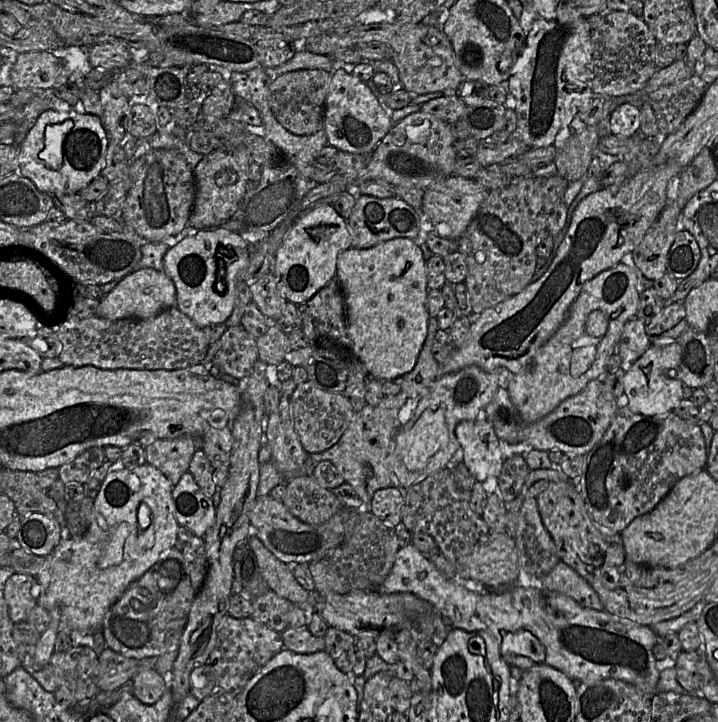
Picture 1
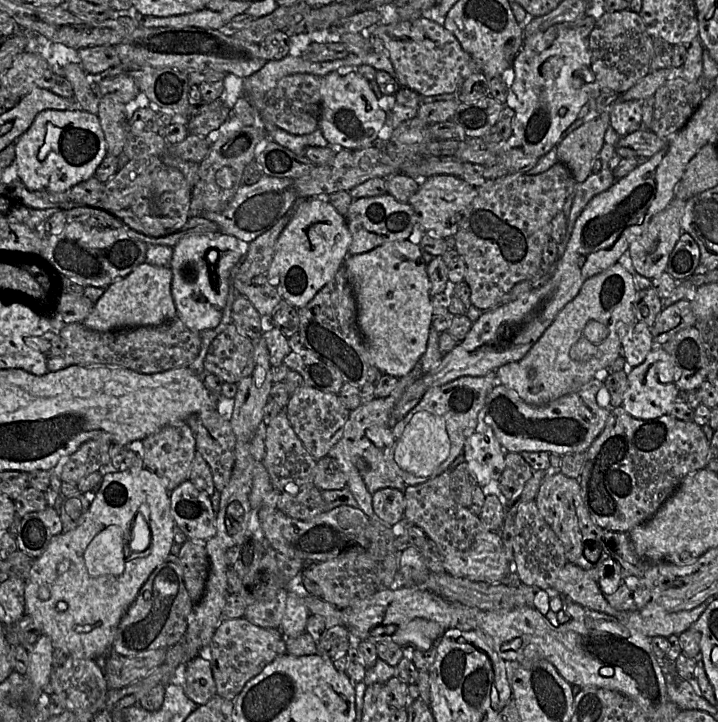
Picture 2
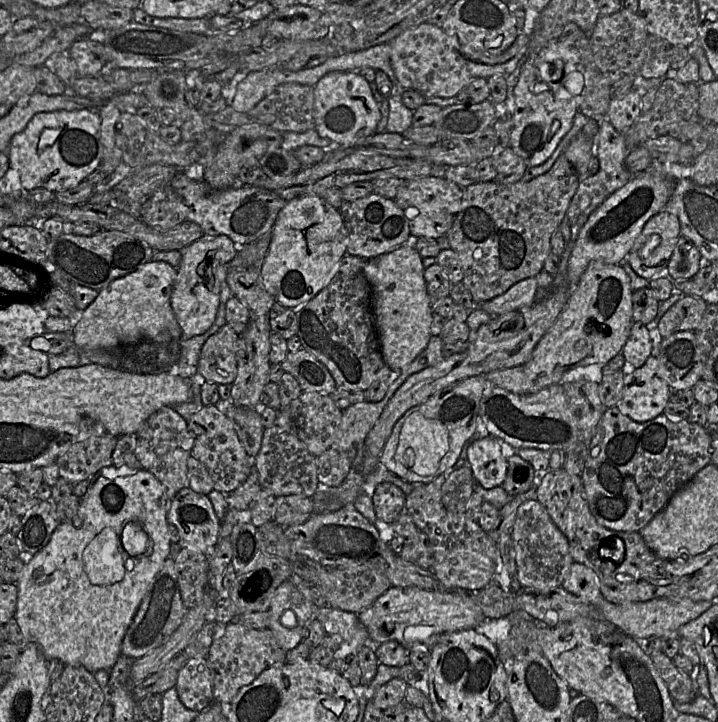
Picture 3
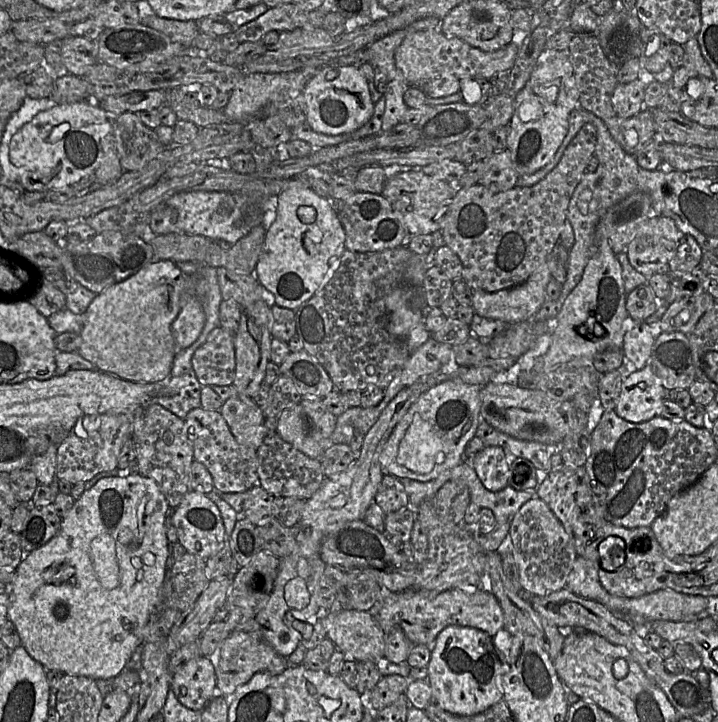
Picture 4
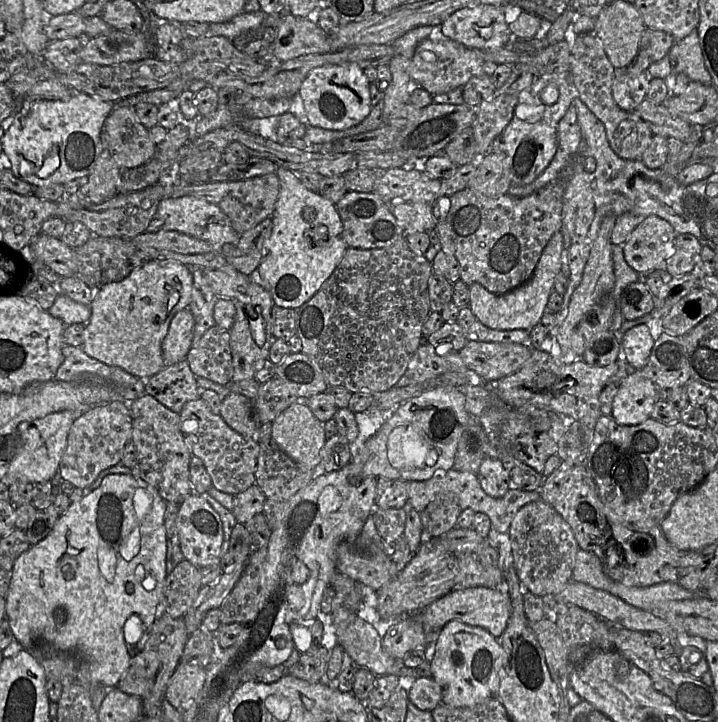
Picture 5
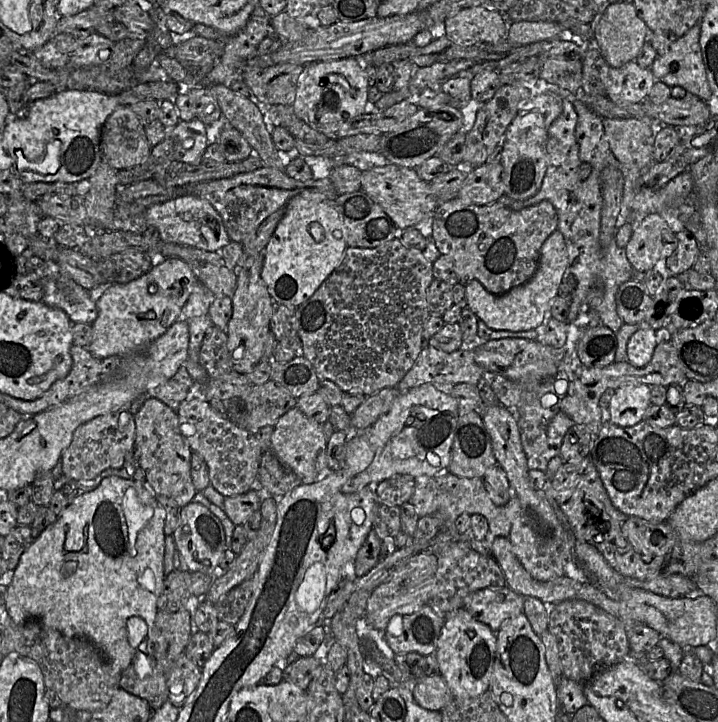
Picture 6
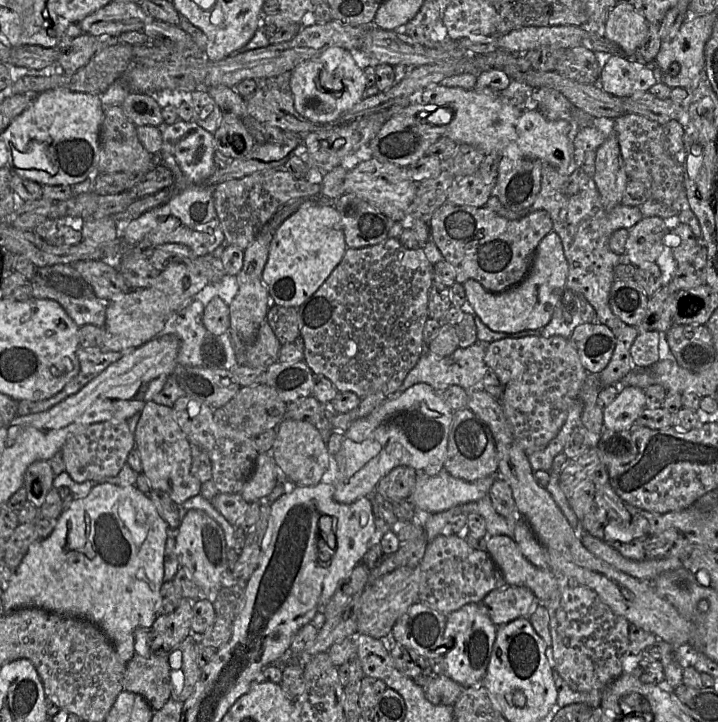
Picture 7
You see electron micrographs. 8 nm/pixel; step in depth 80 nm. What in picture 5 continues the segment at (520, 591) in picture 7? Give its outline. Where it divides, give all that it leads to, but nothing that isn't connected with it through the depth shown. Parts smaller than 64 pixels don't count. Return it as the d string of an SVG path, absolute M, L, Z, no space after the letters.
M483 586L452 590L412 616L421 622L424 631L434 642L437 632L451 620L460 620L466 624L484 628L495 638L499 638L511 616L510 597L507 590L501 591Z

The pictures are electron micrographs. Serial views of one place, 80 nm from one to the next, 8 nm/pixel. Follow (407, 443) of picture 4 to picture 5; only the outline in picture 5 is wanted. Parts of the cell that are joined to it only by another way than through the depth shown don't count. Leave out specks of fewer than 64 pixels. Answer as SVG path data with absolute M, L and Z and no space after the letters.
M440 386L402 403L366 441L369 458L363 467L362 478L423 481L432 478L437 470L452 469L459 439L472 418L465 402L465 395L457 387Z

